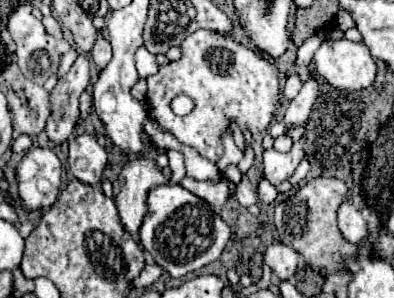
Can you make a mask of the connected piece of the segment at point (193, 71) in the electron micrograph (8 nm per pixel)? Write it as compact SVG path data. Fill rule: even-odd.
M198 29L188 35L180 51L182 57L178 61L160 65L158 73L146 79L148 115L180 143L194 147L202 157L216 163L224 155L222 137L226 133L232 135L232 123L252 135L268 129L280 105L280 71L258 51L210 29ZM178 95L188 95L194 101L194 109L188 115L180 117L170 109L172 99Z

